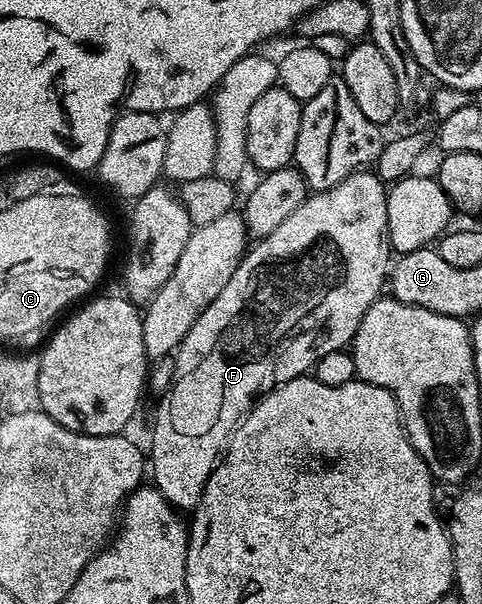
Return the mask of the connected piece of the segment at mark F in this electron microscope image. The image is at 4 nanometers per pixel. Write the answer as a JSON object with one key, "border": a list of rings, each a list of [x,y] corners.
{"border":[[[363,168],[356,174],[348,175],[340,184],[336,184],[327,190],[319,190],[311,193],[266,238],[257,239],[246,250],[242,261],[232,273],[232,278],[228,284],[221,289],[212,303],[202,312],[195,323],[188,329],[187,334],[177,346],[174,359],[174,378],[171,380],[168,389],[165,391],[166,410],[162,410],[154,418],[154,443],[148,446],[148,470],[154,473],[153,485],[167,498],[170,505],[179,512],[192,512],[198,506],[200,496],[212,476],[214,467],[223,453],[224,447],[229,443],[231,434],[238,429],[239,422],[250,413],[251,406],[264,394],[270,393],[277,386],[283,386],[288,380],[303,377],[307,372],[313,371],[318,361],[330,352],[349,347],[354,340],[354,333],[360,328],[360,320],[364,320],[364,312],[372,308],[372,304],[377,302],[383,293],[388,282],[388,271],[392,266],[392,249],[389,238],[388,208],[386,207],[386,197],[388,186],[382,183],[374,174],[369,174],[369,169]]]}

